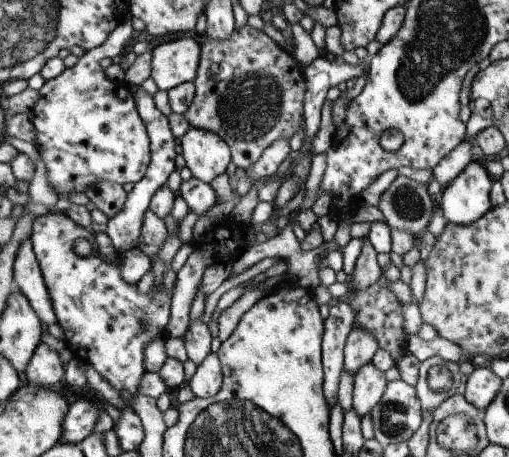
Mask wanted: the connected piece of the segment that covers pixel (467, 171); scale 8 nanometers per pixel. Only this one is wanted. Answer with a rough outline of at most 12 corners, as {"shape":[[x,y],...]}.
{"shape":[[476,161],[437,205],[448,224],[466,226],[491,208],[493,180]]}

